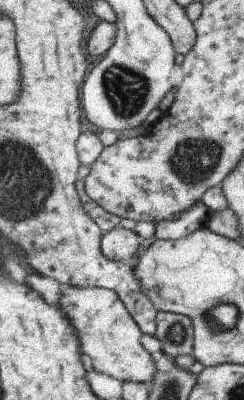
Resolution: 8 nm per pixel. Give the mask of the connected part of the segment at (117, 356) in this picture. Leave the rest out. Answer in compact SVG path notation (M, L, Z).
M73 287L63 292L59 306L67 314L69 322L77 326L81 352L93 358L93 366L120 381L152 382L158 371L151 353L141 344L144 332L125 306L121 297L111 289L99 287Z

